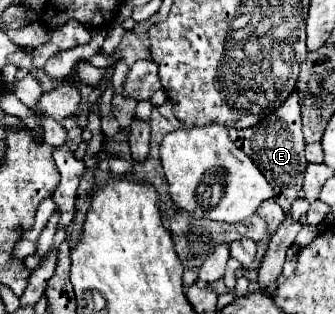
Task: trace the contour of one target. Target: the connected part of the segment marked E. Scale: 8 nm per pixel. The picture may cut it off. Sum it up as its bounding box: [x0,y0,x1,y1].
[229,90,305,212]

